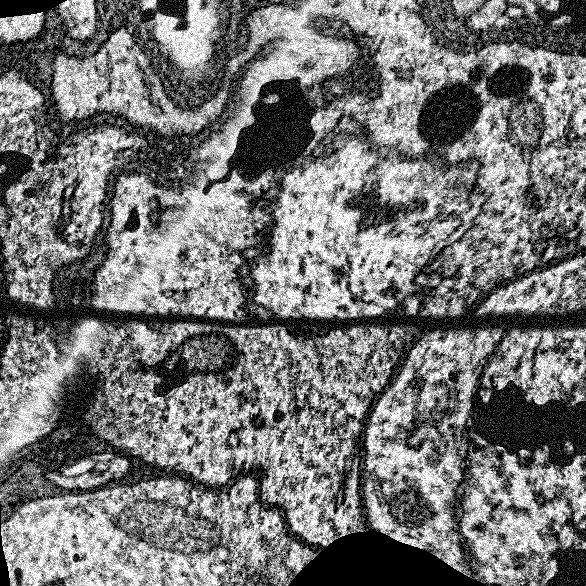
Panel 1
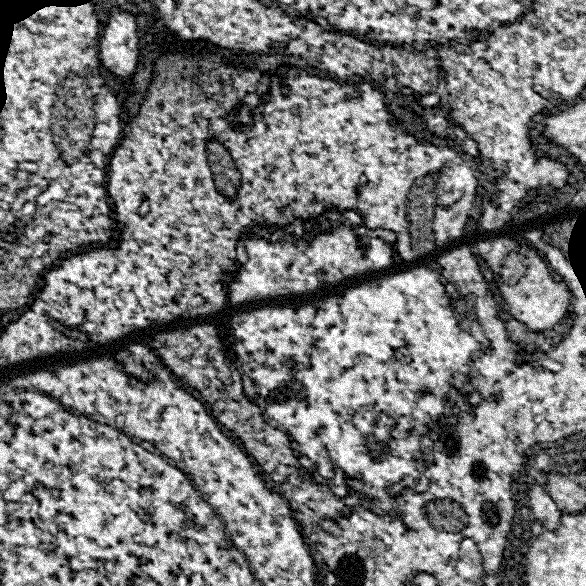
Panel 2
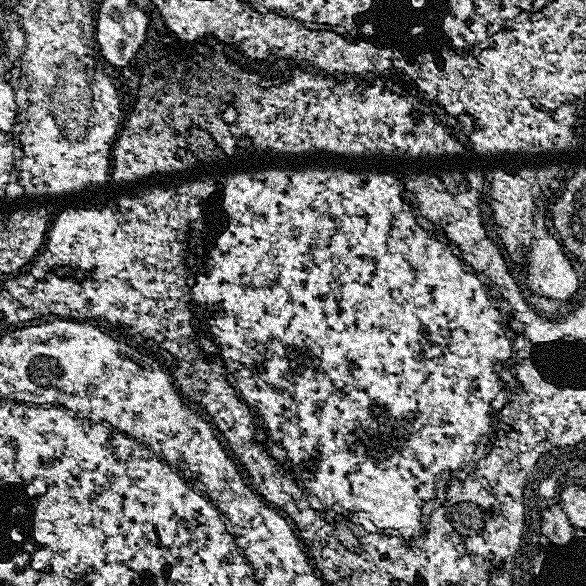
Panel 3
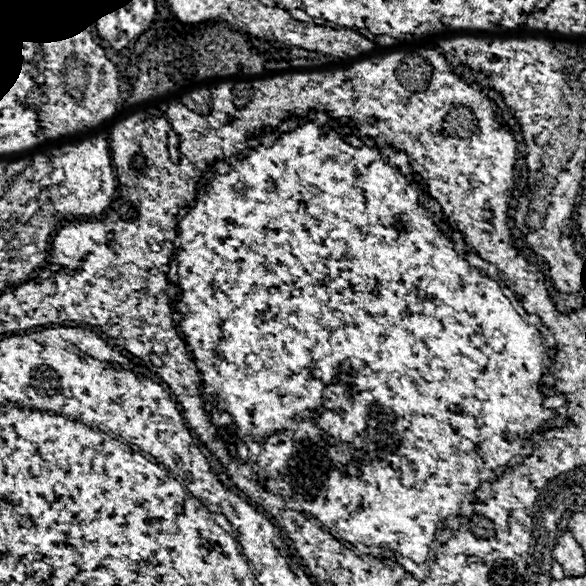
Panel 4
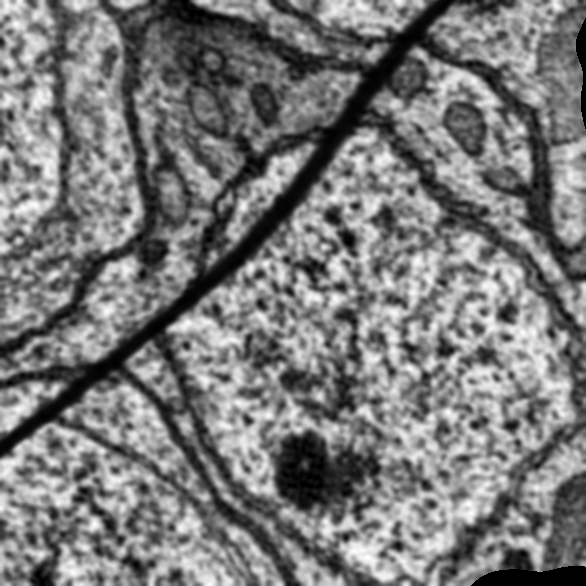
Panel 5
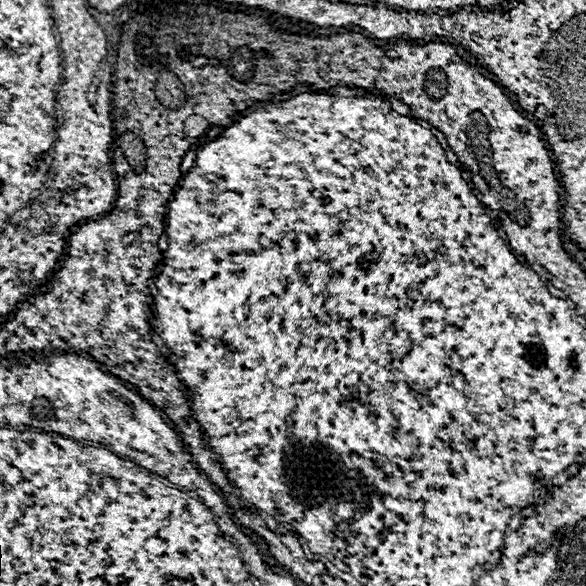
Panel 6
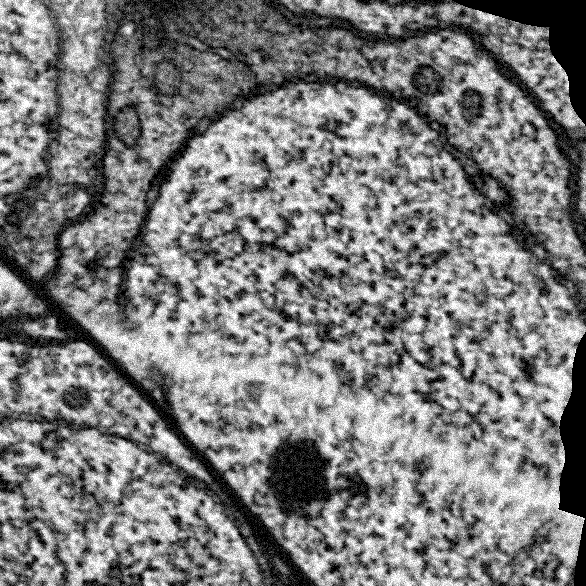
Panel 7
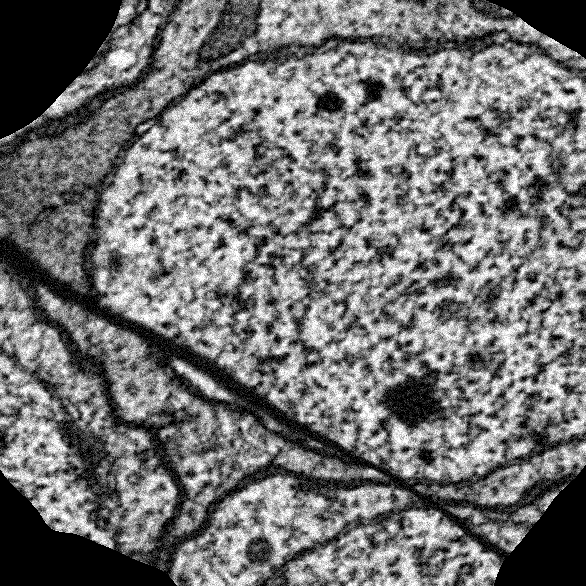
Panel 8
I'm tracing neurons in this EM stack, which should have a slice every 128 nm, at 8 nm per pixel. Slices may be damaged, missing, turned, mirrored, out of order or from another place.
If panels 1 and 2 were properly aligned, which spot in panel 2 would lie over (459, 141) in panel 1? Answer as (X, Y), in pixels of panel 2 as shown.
(423, 451)

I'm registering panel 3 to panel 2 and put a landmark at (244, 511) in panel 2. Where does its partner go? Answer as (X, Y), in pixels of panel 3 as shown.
(247, 516)

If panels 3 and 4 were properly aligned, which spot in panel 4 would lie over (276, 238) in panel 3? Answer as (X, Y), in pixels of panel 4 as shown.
(276, 253)

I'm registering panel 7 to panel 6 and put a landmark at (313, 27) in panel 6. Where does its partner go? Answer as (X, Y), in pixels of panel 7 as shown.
(299, 27)

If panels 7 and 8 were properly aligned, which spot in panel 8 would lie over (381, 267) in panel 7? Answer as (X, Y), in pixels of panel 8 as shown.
(330, 204)

